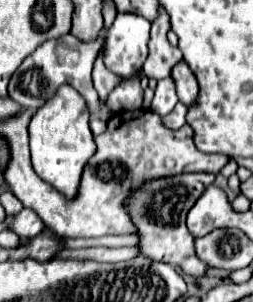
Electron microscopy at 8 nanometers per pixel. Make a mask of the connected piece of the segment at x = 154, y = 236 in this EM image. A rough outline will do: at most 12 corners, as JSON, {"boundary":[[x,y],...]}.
{"boundary":[[213,174],[145,184],[129,214],[145,256],[205,276],[185,226]]}

